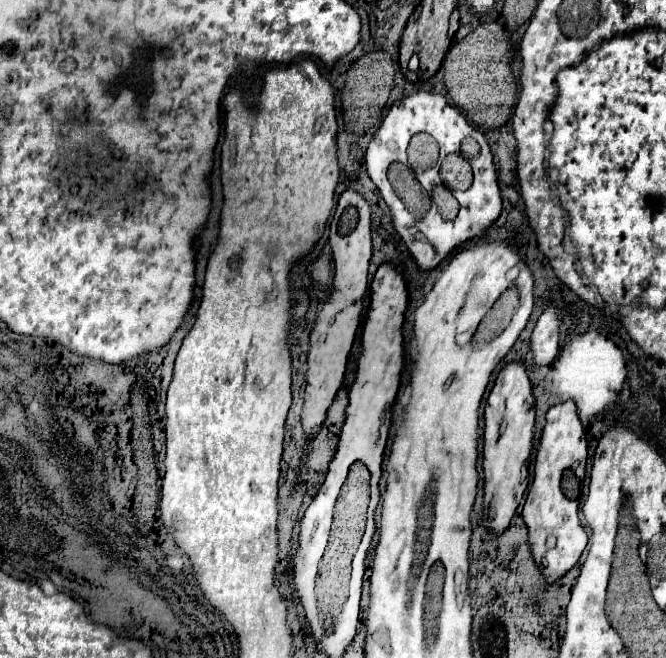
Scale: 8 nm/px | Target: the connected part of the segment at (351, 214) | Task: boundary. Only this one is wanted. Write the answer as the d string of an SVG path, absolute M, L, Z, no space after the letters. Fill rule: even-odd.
M345 190L337 202L337 208L329 226L329 244L335 262L333 290L323 302L323 308L317 314L313 330L309 334L309 352L307 352L307 372L305 372L305 396L301 406L301 428L307 442L311 442L321 430L327 410L343 384L343 374L347 366L347 356L359 328L363 294L367 290L367 268L371 258L371 208L367 200L355 190ZM343 218L351 218L351 228L343 232Z

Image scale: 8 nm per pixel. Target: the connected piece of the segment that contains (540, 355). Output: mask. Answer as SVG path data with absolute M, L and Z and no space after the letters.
M545 310L531 334L531 354L537 366L551 364L559 352L559 318L555 310Z

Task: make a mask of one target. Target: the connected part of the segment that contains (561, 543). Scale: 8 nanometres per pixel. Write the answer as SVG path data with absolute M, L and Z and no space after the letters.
M563 402L553 406L547 412L547 424L543 428L543 436L539 440L535 454L533 484L529 488L521 514L529 530L531 556L537 568L541 570L545 582L549 584L565 576L577 564L587 546L587 532L579 522L579 502L569 500L561 490L563 472L571 470L575 462L583 466L585 460L587 460L587 438L577 416L577 406L573 406L573 402Z

